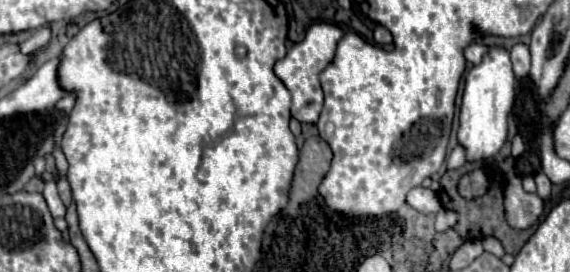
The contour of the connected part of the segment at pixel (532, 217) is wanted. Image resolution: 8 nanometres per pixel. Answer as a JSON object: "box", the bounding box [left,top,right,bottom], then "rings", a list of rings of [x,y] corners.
{"box":[505,181,545,229],"rings":[[[509,181],[505,191],[505,217],[515,229],[531,229],[543,215],[545,203],[535,193],[525,193],[521,181]]]}

